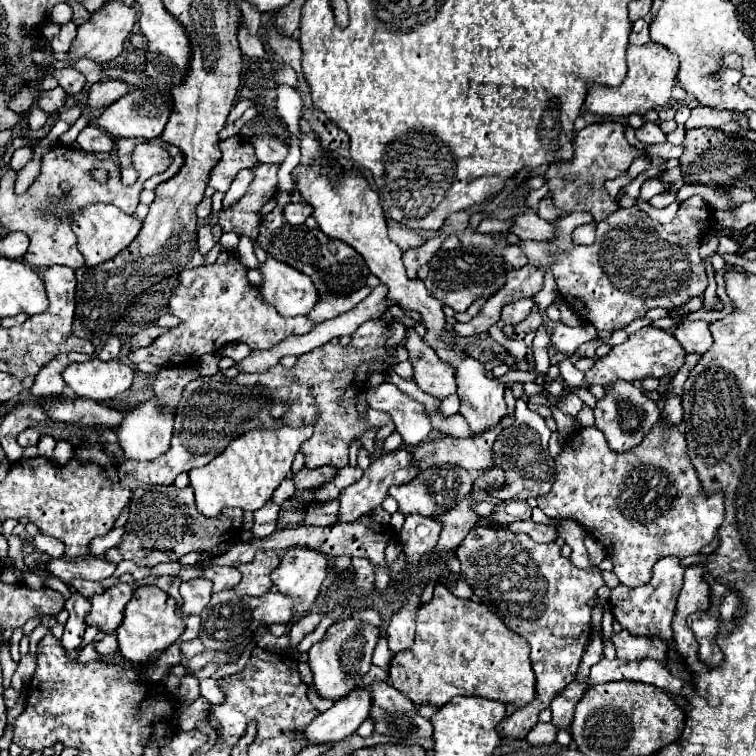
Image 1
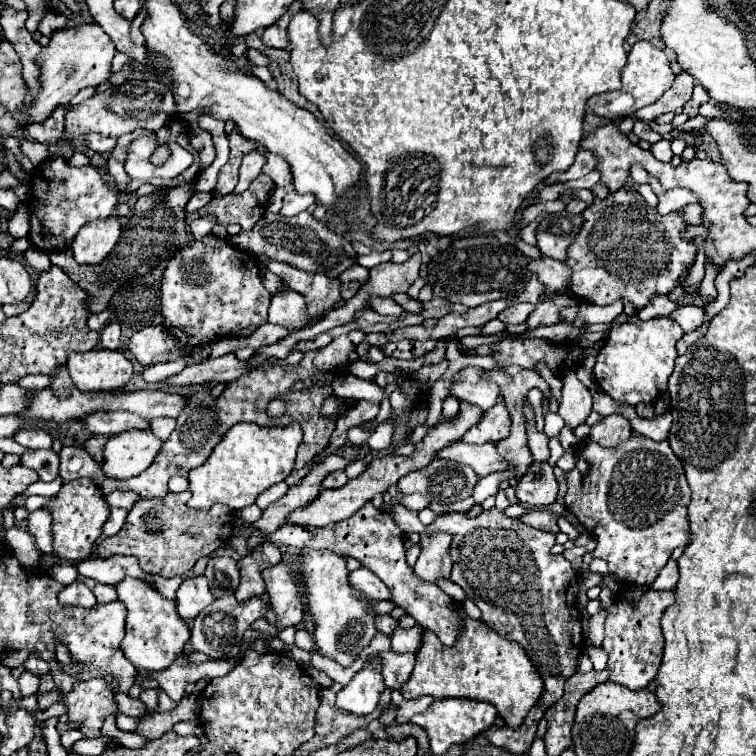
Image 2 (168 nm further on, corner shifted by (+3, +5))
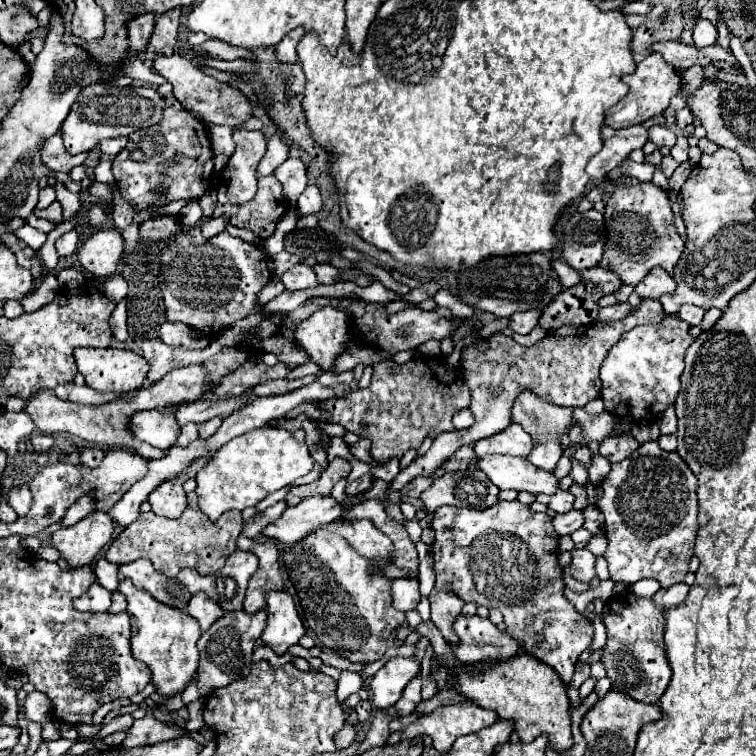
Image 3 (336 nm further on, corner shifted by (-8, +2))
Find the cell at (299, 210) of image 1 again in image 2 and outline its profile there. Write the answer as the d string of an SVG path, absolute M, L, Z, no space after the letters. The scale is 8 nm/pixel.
M289 185L289 187L287 187L287 195L285 195L285 205L283 205L283 209L281 209L281 215L287 215L287 217L297 215L297 213L309 209L313 203L315 203L315 195L313 195L313 193L309 193L309 195L299 195L299 193L293 189L293 185Z

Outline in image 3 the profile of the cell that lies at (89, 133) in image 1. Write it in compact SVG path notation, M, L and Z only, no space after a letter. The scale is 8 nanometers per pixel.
M112 138L112 140L102 140L100 144L98 144L98 148L100 148L100 152L102 154L106 154L106 156L116 156L124 146L126 146L126 138Z

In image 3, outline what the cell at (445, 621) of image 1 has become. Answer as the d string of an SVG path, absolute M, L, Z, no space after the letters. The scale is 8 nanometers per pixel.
M526 652L506 660L480 660L462 666L464 668L450 666L442 662L442 658L434 656L430 678L438 684L438 690L452 688L474 704L498 712L502 720L514 722L514 732L520 736L522 742L532 742L538 734L546 732L554 750L562 752L572 746L570 700L566 696L564 682L552 668Z

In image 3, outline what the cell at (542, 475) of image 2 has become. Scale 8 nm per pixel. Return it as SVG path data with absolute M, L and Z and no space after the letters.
M558 488L558 492L556 492L556 494L550 494L550 496L546 496L546 494L536 494L536 502L546 504L546 506L548 506L550 510L554 510L554 512L568 512L568 510L572 510L574 496L572 496L568 490Z

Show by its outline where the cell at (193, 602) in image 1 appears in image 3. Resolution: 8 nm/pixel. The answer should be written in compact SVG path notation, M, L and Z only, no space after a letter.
M196 592L190 598L186 612L200 622L202 630L208 630L208 626L212 626L212 622L224 614L220 604L216 600L212 600L210 596L206 596L206 592Z

